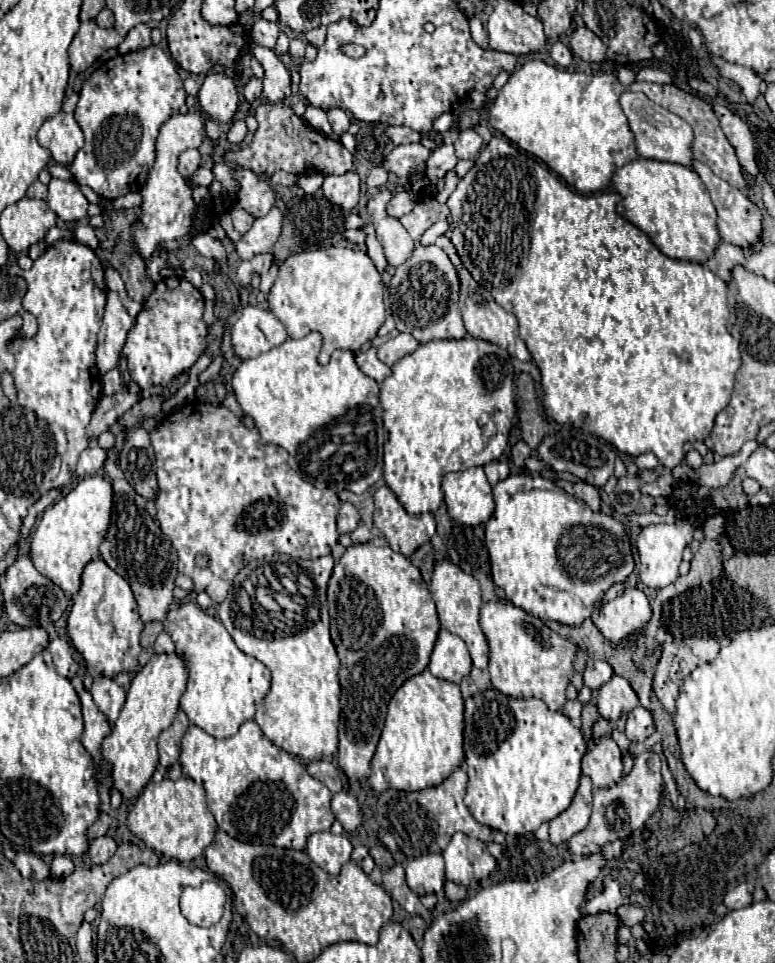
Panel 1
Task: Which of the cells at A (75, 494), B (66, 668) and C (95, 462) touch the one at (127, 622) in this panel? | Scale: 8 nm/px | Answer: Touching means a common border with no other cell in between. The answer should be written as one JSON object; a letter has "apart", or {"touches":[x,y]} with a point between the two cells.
{"A":{"touches":[81,575]},"B":{"touches":[70,642]},"C":"apart"}

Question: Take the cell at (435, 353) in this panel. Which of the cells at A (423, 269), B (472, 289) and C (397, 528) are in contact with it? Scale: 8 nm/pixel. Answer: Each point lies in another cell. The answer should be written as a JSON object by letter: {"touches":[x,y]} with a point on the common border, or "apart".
{"A":{"touches":[444,339]},"B":{"touches":[488,341]},"C":{"touches":[402,505]}}

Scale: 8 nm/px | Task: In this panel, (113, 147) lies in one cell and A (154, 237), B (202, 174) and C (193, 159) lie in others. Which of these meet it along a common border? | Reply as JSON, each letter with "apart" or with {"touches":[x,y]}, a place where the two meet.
{"A":{"touches":[155,151]},"B":"apart","C":"apart"}

